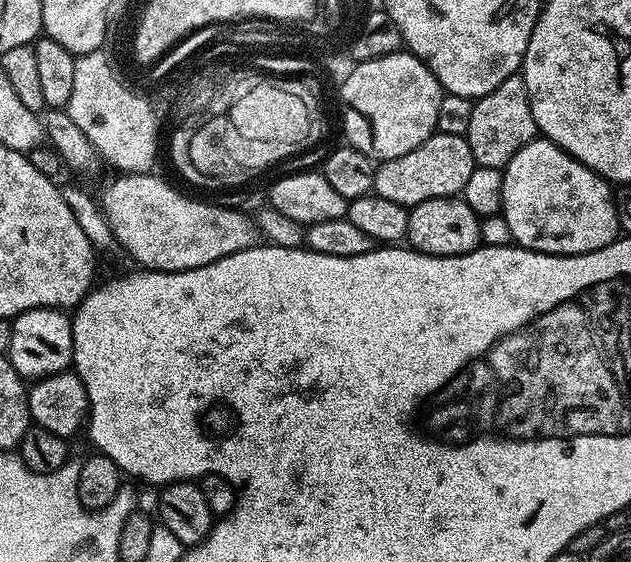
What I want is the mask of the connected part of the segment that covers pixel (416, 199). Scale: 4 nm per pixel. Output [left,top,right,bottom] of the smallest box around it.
[375,132,476,208]

